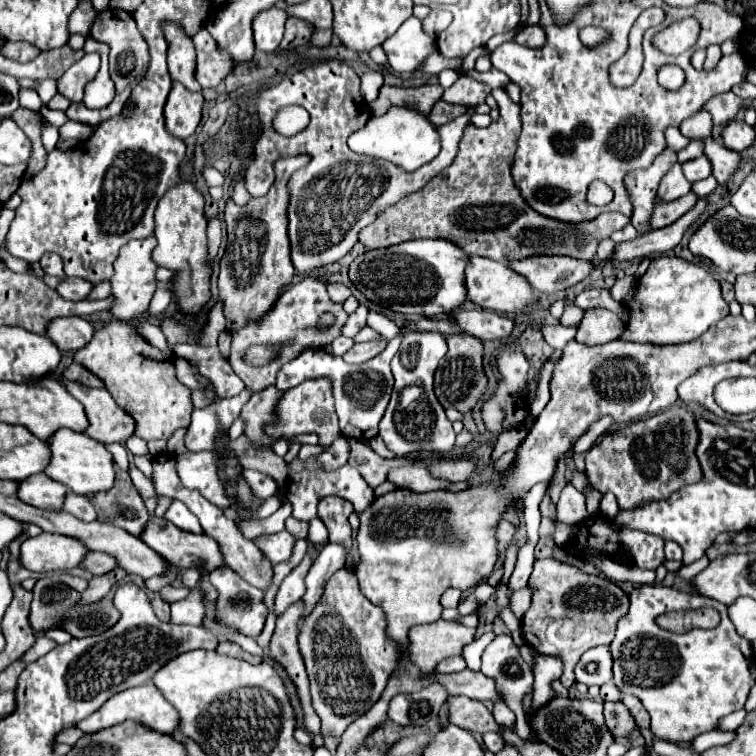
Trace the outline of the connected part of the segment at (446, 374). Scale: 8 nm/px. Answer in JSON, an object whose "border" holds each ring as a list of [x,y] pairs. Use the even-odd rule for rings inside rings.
{"border":[[[450,335],[448,341],[448,353],[440,361],[440,367],[434,375],[434,391],[444,409],[454,407],[462,413],[472,411],[474,405],[480,405],[486,393],[486,375],[482,371],[482,343],[480,339],[472,335]]]}

